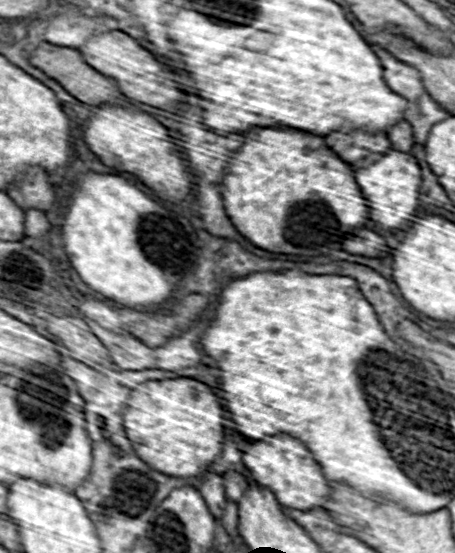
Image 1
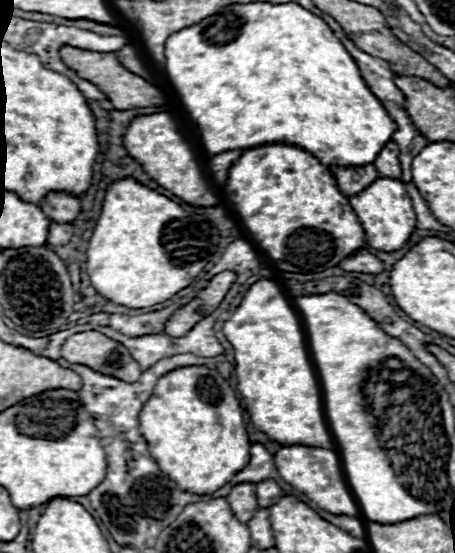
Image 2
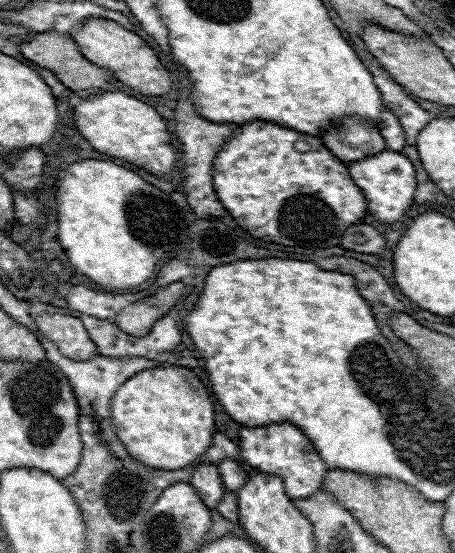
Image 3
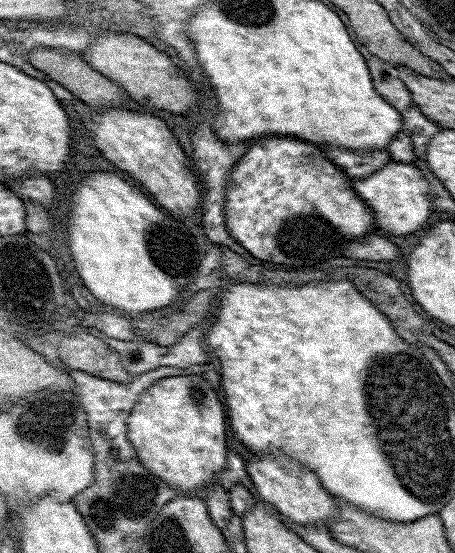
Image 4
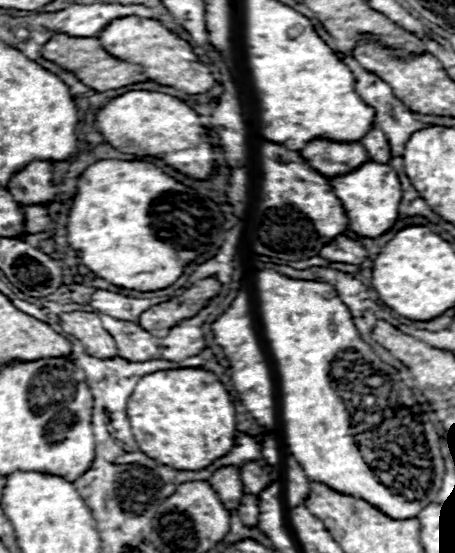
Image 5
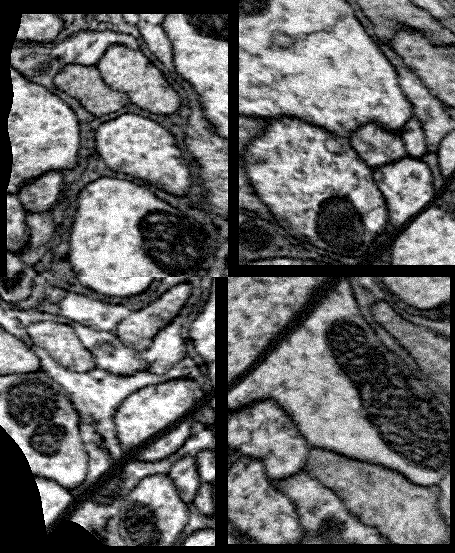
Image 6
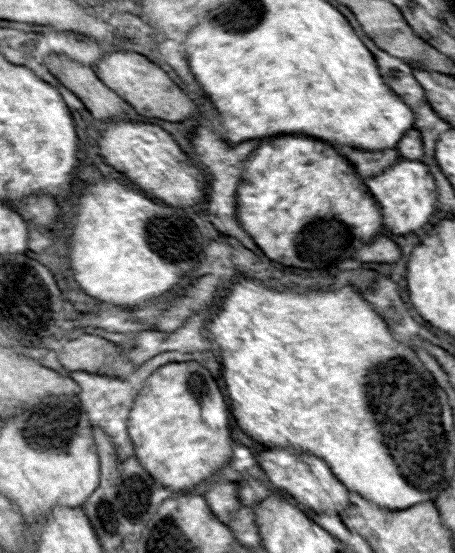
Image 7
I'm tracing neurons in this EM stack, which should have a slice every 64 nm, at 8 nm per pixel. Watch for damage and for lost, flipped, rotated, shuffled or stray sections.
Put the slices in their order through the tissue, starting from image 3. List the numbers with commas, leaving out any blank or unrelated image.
3, 6, 5, 1, 4, 7, 2

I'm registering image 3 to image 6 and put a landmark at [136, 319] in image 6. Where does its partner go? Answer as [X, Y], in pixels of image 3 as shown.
[138, 311]

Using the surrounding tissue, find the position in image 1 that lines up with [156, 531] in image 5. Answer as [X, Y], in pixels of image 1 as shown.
[149, 535]

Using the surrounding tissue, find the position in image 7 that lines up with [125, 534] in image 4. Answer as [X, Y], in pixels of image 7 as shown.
[123, 536]

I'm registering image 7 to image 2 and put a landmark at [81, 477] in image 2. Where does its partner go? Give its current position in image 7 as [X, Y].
[81, 489]

